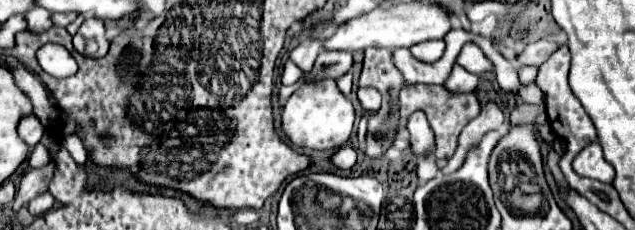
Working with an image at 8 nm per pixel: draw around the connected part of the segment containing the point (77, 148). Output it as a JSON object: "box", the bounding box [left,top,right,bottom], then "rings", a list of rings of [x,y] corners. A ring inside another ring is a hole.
{"box":[63,135,87,165],"rings":[[[67,135],[67,137],[63,137],[63,147],[69,151],[69,155],[79,163],[79,165],[83,165],[85,161],[87,161],[87,151],[85,151],[85,145],[83,145],[83,141],[79,141],[81,137],[79,135]]]}

